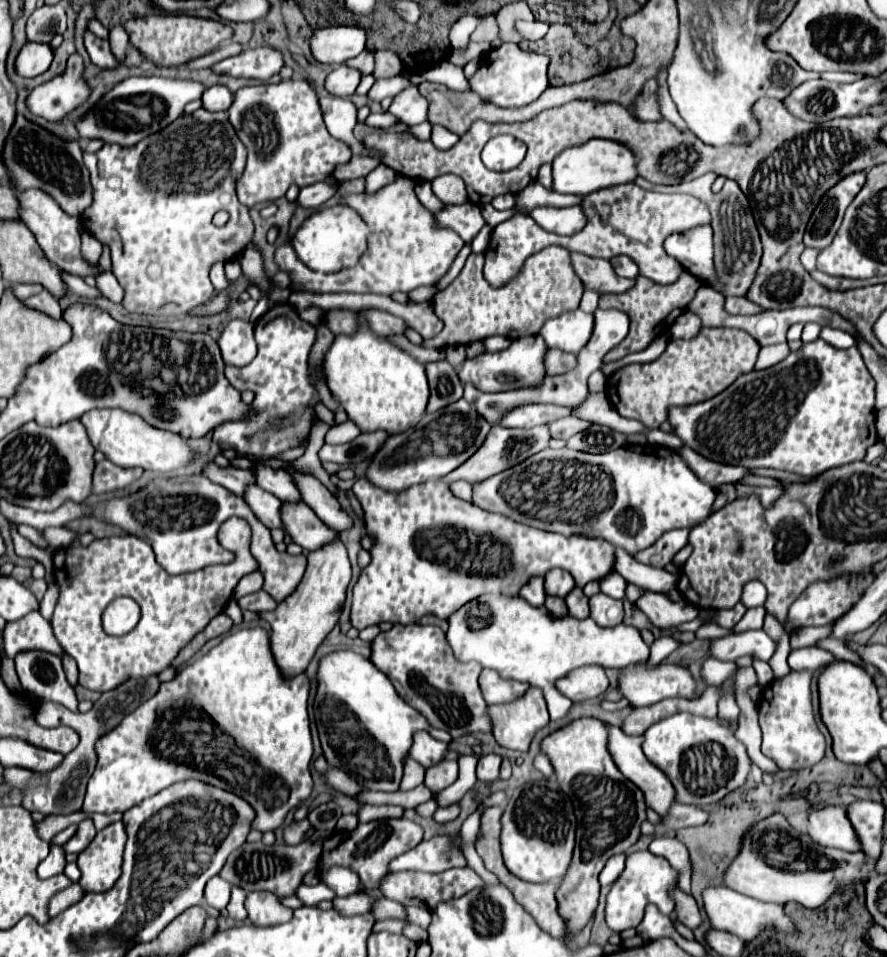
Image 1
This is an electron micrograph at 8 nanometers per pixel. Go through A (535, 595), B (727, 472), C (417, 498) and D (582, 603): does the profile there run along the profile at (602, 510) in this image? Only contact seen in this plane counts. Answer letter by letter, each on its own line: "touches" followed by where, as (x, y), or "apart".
A: apart
B: touches (694, 472)
C: touches (540, 528)
D: apart

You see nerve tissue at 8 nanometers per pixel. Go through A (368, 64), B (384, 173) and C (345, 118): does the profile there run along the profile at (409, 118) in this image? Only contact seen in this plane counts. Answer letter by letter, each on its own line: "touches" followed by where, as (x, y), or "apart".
A: apart
B: apart
C: apart

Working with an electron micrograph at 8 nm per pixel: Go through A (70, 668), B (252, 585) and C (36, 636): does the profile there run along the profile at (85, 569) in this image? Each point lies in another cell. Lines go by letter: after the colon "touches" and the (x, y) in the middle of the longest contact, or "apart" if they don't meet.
A: touches (75, 663)
B: touches (240, 579)
C: touches (54, 637)

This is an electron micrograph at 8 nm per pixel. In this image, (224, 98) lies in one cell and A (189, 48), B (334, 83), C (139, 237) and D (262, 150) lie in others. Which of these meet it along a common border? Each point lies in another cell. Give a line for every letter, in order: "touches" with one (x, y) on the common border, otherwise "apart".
A: apart
B: apart
C: touches (214, 111)
D: touches (231, 104)

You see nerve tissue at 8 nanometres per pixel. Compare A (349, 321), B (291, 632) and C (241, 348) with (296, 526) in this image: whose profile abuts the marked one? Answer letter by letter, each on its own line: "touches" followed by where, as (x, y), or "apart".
A: apart
B: touches (323, 546)
C: apart

